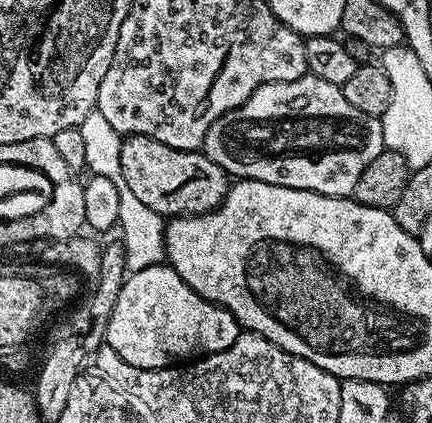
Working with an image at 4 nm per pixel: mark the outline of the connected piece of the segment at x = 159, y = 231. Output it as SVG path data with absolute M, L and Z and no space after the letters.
M92 110L90 115L79 125L82 143L85 144L86 159L84 160L87 172L92 175L104 176L115 184L120 195L118 227L122 229L120 235L124 247L125 268L131 273L145 270L146 267L161 264L164 255L164 227L165 220L160 213L153 211L146 203L135 197L134 191L126 186L122 176L121 165L121 134L114 131L114 127L103 118L102 113Z

